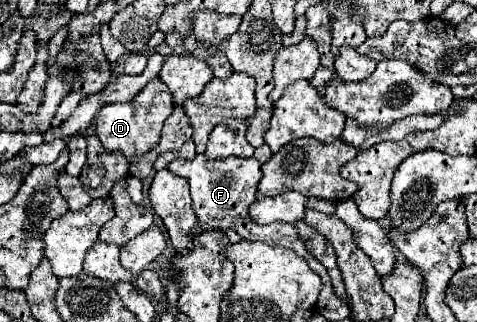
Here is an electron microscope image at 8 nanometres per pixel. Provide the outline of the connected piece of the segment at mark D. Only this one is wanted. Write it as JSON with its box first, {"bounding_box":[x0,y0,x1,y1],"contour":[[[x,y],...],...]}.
{"bounding_box":[95,79,173,163],"contour":[[[153,79],[131,103],[111,103],[95,119],[95,133],[109,153],[121,153],[129,163],[149,153],[161,139],[163,121],[173,111],[173,97],[161,79]]]}

